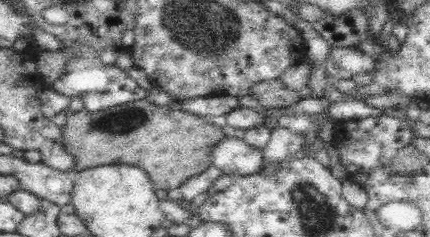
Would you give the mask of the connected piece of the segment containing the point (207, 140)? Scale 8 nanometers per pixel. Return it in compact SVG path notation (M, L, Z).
M146 98L97 112L88 111L86 108L75 112L68 111L61 130L65 151L75 160L74 174L103 164L129 164L146 171L155 189L167 192L178 188L186 179L199 175L212 166L210 155L213 147L226 138L220 126L203 116L178 109L177 101L172 101L168 106L159 106Z

